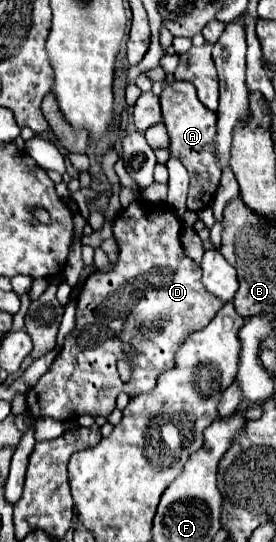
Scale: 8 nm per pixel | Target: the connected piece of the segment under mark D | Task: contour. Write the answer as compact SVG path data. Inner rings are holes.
M133 202L127 210L123 210L115 222L113 222L113 234L115 234L115 240L117 240L117 246L119 246L119 260L115 264L115 268L111 272L95 272L91 274L87 280L85 280L85 286L79 294L79 300L77 300L77 322L75 322L75 328L67 334L65 338L65 346L63 350L59 352L59 356L55 358L55 362L51 364L51 368L39 378L39 382L35 386L31 386L27 390L27 412L31 418L43 418L43 416L49 416L49 418L55 418L55 420L75 420L79 416L109 416L113 410L115 410L115 398L119 392L127 392L129 396L137 396L137 394L145 394L145 392L151 392L155 382L157 382L157 376L169 368L175 366L175 354L177 350L181 348L181 344L187 340L187 336L191 336L193 332L197 330L203 330L211 318L217 314L217 310L223 306L223 302L215 296L211 296L205 286L201 284L201 268L189 260L185 254L183 254L183 248L181 248L181 240L179 240L179 234L181 234L181 220L177 218L175 212L171 212L169 206L165 204L149 204L149 202ZM123 342L129 342L135 346L137 350L137 358L135 358L135 376L131 378L131 382L121 382L119 374L117 374L117 366L115 362L121 358L121 344Z

